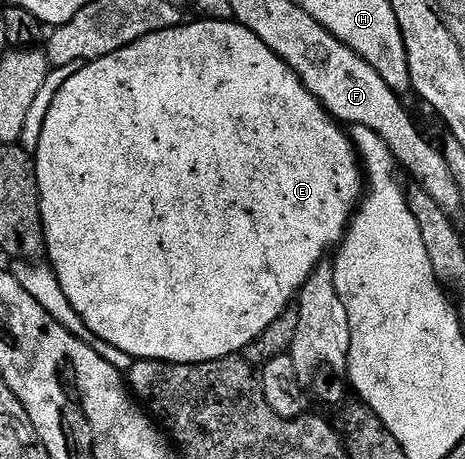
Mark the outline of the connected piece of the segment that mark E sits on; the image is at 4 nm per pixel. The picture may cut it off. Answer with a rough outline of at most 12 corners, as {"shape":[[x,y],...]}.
{"shape":[[251,29],[78,66],[48,266],[134,361],[241,355],[363,198]]}

